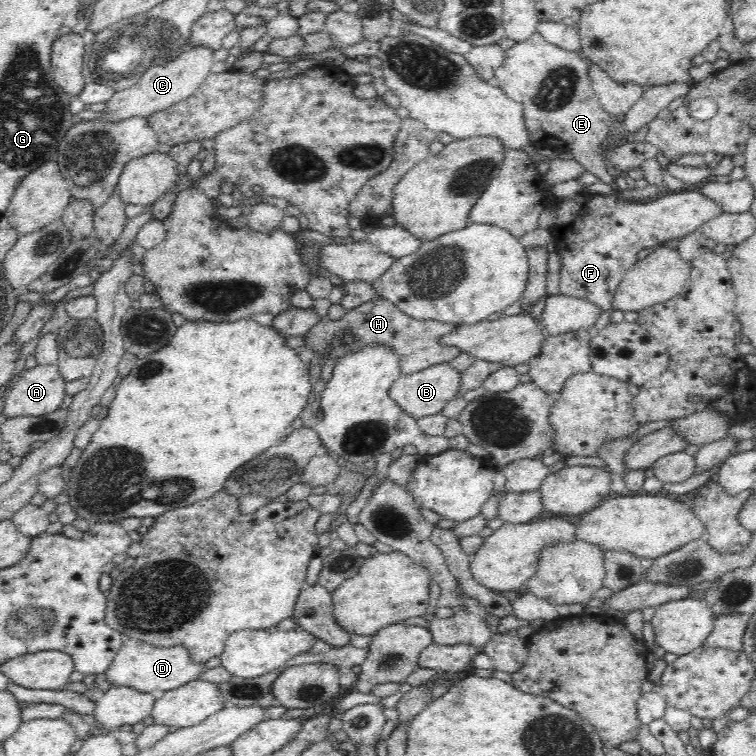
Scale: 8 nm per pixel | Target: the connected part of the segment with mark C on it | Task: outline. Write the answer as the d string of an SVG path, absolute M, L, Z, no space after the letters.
M196 45L189 47L166 65L150 65L136 85L126 90L115 91L110 101L106 102L105 114L102 118L107 122L122 122L122 120L138 116L149 119L152 114L184 101L195 94L211 73L210 69L215 64L213 54L212 48L206 45Z

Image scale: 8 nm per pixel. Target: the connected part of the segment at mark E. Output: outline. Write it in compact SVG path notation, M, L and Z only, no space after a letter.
M536 31L528 40L517 42L505 51L504 62L495 70L493 83L504 90L508 98L523 107L524 121L531 135L530 142L536 148L549 147L572 152L574 159L584 166L587 172L598 176L600 182L614 185L615 177L608 175L606 171L608 161L602 144L615 131L615 118L601 107L591 86L588 63L582 59L581 53L554 46Z

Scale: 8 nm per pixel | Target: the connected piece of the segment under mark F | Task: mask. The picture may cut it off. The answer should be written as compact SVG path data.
M687 189L687 190L678 190L677 192L666 191L664 193L660 193L660 198L656 200L644 203L638 201L626 201L620 200L618 202L615 197L615 193L608 195L600 195L600 194L587 194L584 192L580 192L576 198L572 198L572 200L564 200L564 202L554 203L554 207L557 209L557 222L554 226L549 228L549 231L552 234L553 242L555 243L556 252L560 253L560 261L562 261L562 266L560 266L560 293L564 295L568 295L571 297L586 299L594 305L598 305L602 312L613 308L613 300L615 296L616 289L618 285L622 282L626 271L636 262L638 261L636 258L636 254L640 252L640 250L644 250L644 248L652 248L652 246L658 246L662 244L675 244L678 240L682 239L684 236L695 232L698 228L701 228L706 222L712 221L712 218L716 218L722 214L722 207L714 201L714 199L710 197L706 197L706 195L700 193L700 191Z

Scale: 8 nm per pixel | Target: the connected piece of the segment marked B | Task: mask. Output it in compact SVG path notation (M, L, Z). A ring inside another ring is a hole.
M447 362L430 366L428 369L420 370L415 374L402 374L388 390L388 394L404 412L416 417L438 414L442 408L456 398L461 383L462 374L450 367Z

